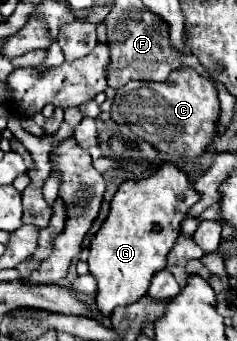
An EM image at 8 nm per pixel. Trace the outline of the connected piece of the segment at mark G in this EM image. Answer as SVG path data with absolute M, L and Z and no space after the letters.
M163 162L157 170L143 180L125 180L115 192L109 208L109 216L101 224L99 232L93 236L89 246L89 272L97 278L97 308L109 316L115 306L131 304L139 296L143 296L149 288L149 282L157 270L167 264L167 256L181 234L181 222L187 216L189 208L201 198L201 194L193 188L189 176L175 164Z

